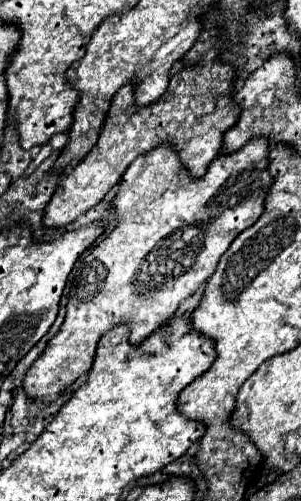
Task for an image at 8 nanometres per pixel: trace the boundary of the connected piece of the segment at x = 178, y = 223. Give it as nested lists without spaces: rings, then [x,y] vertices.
[[[263,136],[251,138],[243,148],[239,148],[239,150],[233,152],[233,154],[217,156],[217,158],[209,164],[207,172],[205,172],[203,176],[199,176],[199,178],[193,178],[193,176],[183,168],[181,160],[179,160],[179,152],[173,148],[173,144],[165,144],[165,142],[163,142],[163,144],[159,144],[155,150],[151,150],[151,152],[147,152],[147,154],[135,158],[135,160],[131,162],[131,166],[127,168],[127,172],[123,174],[121,184],[119,184],[119,192],[117,192],[117,196],[113,198],[113,204],[115,204],[115,208],[117,208],[117,212],[119,212],[119,216],[117,216],[117,218],[119,218],[119,224],[117,224],[117,228],[115,228],[99,246],[91,248],[91,252],[89,252],[87,256],[83,256],[83,258],[75,264],[75,270],[73,270],[73,276],[71,276],[69,304],[67,304],[65,322],[63,322],[61,330],[55,334],[55,338],[47,344],[45,352],[41,354],[41,358],[37,358],[37,364],[33,364],[33,368],[29,368],[29,376],[25,376],[25,388],[29,388],[29,396],[37,396],[37,400],[45,400],[45,396],[49,396],[49,400],[53,400],[53,396],[57,396],[57,392],[63,392],[67,386],[71,386],[81,374],[85,374],[85,372],[91,368],[93,358],[95,358],[95,350],[97,350],[97,344],[99,344],[101,336],[107,334],[113,326],[117,326],[117,324],[129,324],[129,328],[131,328],[131,344],[139,344],[139,342],[145,340],[161,322],[165,322],[167,318],[171,318],[173,312],[177,310],[177,306],[179,306],[185,298],[189,298],[191,294],[195,294],[195,290],[215,272],[219,258],[225,254],[225,250],[227,250],[227,248],[231,246],[231,242],[237,238],[237,234],[243,232],[245,228],[253,226],[253,224],[259,220],[259,216],[263,214],[263,210],[265,210],[265,198],[267,198],[265,194],[269,192],[269,188],[271,188],[271,184],[273,184],[273,178],[271,178],[267,166],[269,166],[269,140],[265,140]]]

